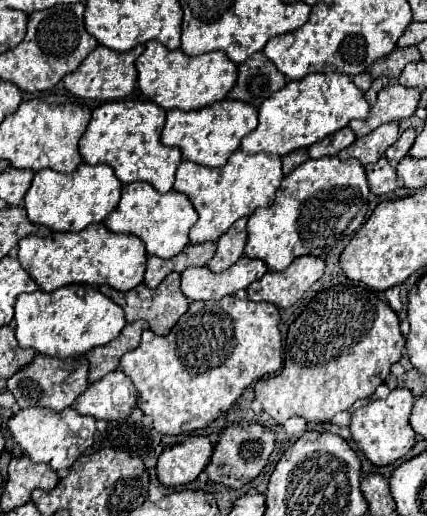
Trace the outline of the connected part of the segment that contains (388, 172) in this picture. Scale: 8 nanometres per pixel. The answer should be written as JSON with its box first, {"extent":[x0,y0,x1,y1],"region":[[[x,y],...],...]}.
{"extent":[366,158,398,196],"region":[[[380,158],[376,164],[368,164],[366,176],[368,176],[370,190],[378,196],[394,192],[398,188],[398,174],[386,158]]]}

